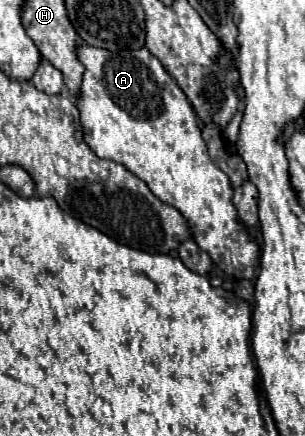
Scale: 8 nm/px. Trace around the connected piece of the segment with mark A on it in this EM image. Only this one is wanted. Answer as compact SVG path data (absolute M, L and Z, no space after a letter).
M79 43L77 57L85 67L77 97L79 121L85 143L97 153L97 157L121 163L133 175L143 179L163 203L179 209L191 227L195 243L211 255L217 267L221 267L231 277L253 279L259 247L249 237L249 231L239 223L237 209L231 203L233 189L229 185L227 175L213 165L207 153L193 107L189 105L185 93L179 89L173 77L167 73L167 69L161 65L161 61L153 57L147 49L113 53L103 51L99 47L91 47L87 43Z

